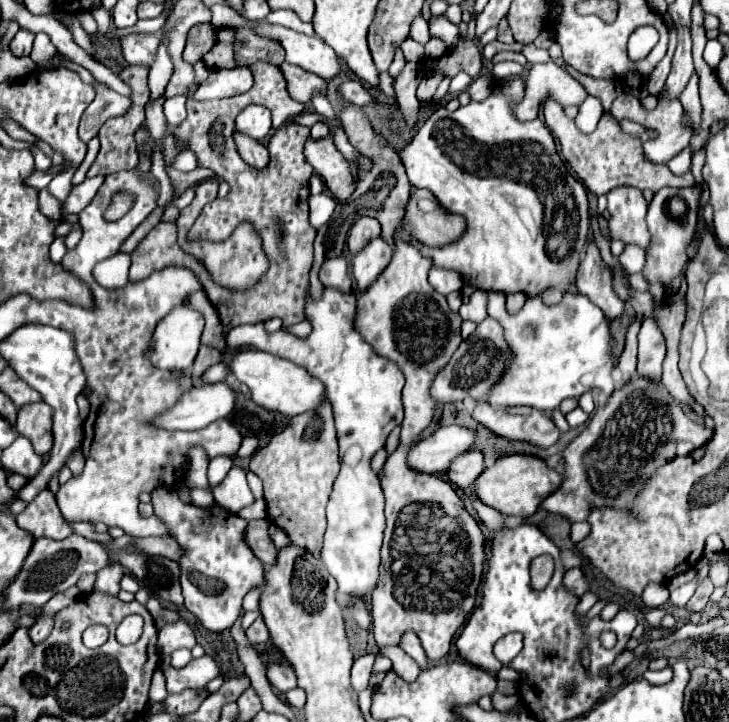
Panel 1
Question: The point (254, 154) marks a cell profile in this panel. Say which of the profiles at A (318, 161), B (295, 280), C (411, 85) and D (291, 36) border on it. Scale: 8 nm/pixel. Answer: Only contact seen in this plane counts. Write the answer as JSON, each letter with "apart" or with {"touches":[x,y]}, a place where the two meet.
{"A":"apart","B":{"touches":[244,160]},"C":"apart","D":"apart"}

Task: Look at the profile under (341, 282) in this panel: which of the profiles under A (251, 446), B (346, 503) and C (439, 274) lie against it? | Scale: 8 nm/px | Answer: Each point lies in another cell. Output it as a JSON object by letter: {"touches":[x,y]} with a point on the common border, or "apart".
{"A":"apart","B":{"touches":[338,288]},"C":"apart"}

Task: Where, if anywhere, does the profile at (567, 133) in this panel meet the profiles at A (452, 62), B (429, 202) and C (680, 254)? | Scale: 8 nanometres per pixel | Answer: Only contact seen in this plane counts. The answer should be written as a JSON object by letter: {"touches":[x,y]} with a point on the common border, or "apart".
{"A":"apart","B":"apart","C":{"touches":[675,187]}}

